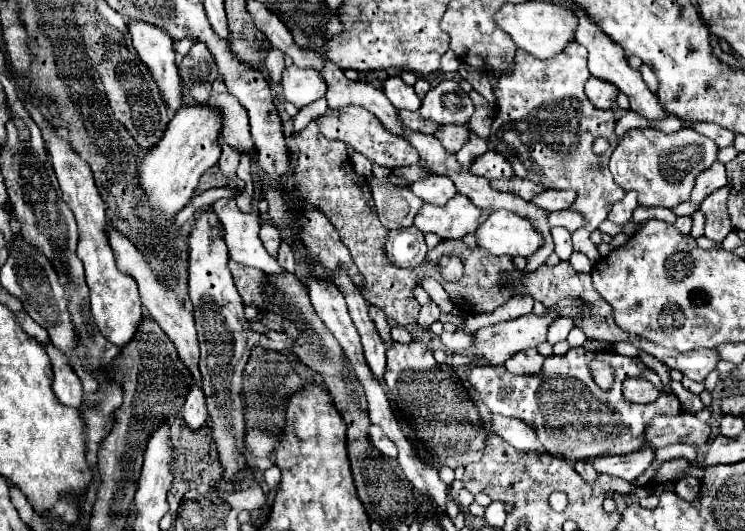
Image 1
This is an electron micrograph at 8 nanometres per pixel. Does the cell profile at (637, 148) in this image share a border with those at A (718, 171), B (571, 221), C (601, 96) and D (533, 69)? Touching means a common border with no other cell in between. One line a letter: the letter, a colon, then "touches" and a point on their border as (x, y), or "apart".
A: touches (694, 184)
B: apart
C: apart
D: touches (611, 171)

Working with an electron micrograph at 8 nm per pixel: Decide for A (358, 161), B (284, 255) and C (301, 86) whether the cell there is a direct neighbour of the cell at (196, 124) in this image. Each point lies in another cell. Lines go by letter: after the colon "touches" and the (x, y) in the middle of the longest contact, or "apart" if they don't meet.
A: apart
B: apart
C: apart

